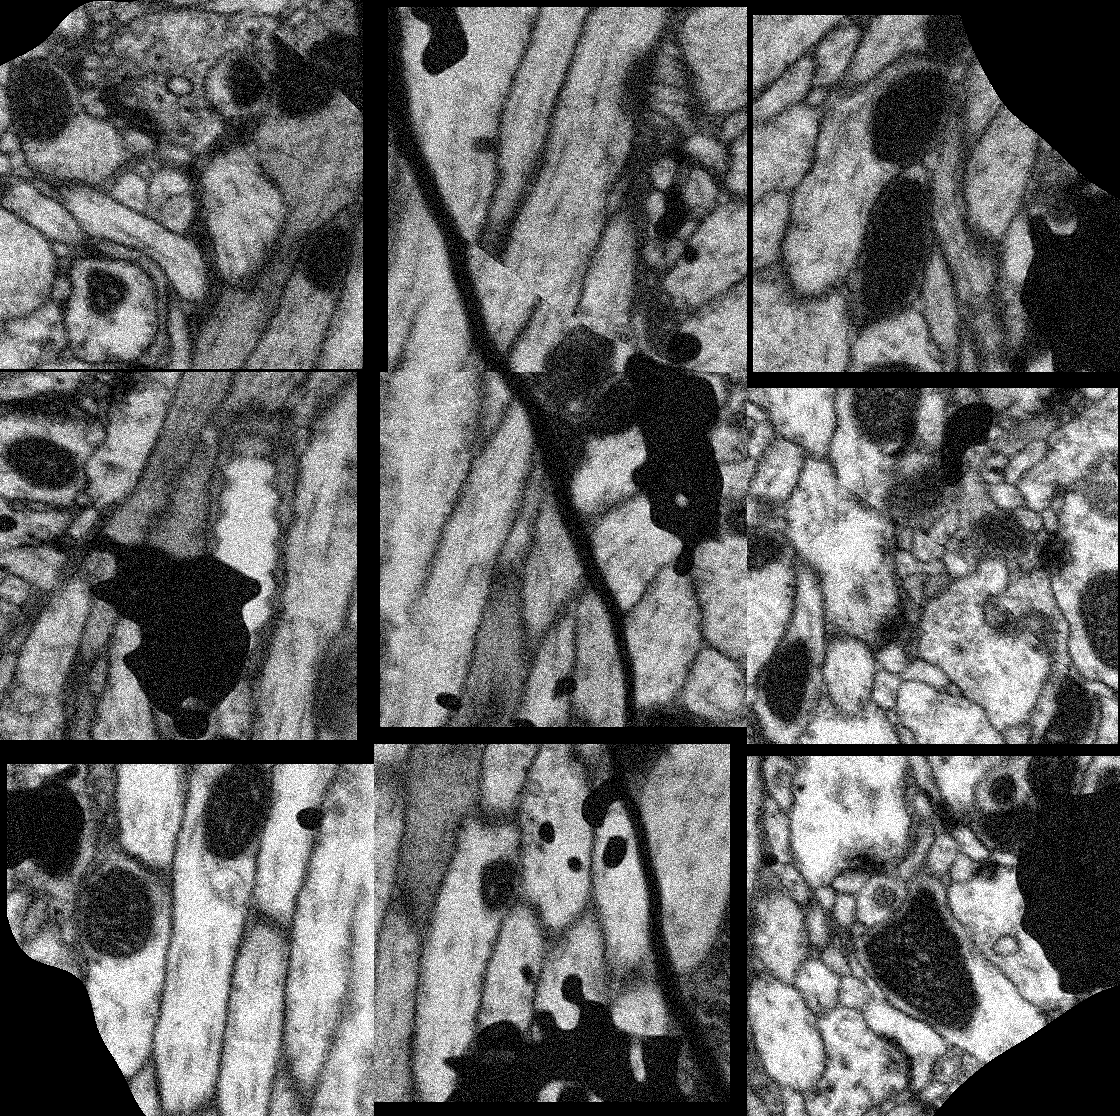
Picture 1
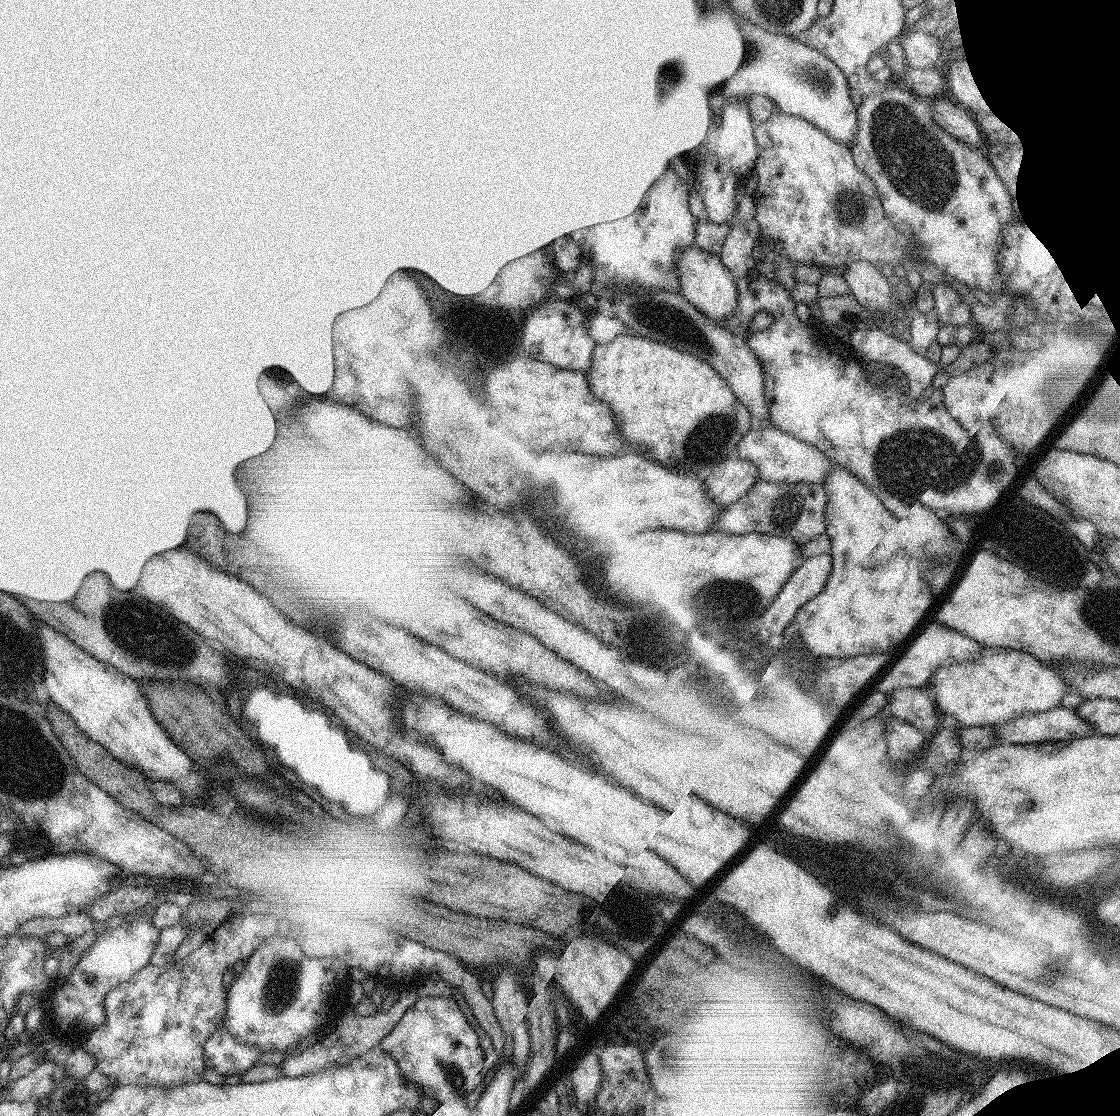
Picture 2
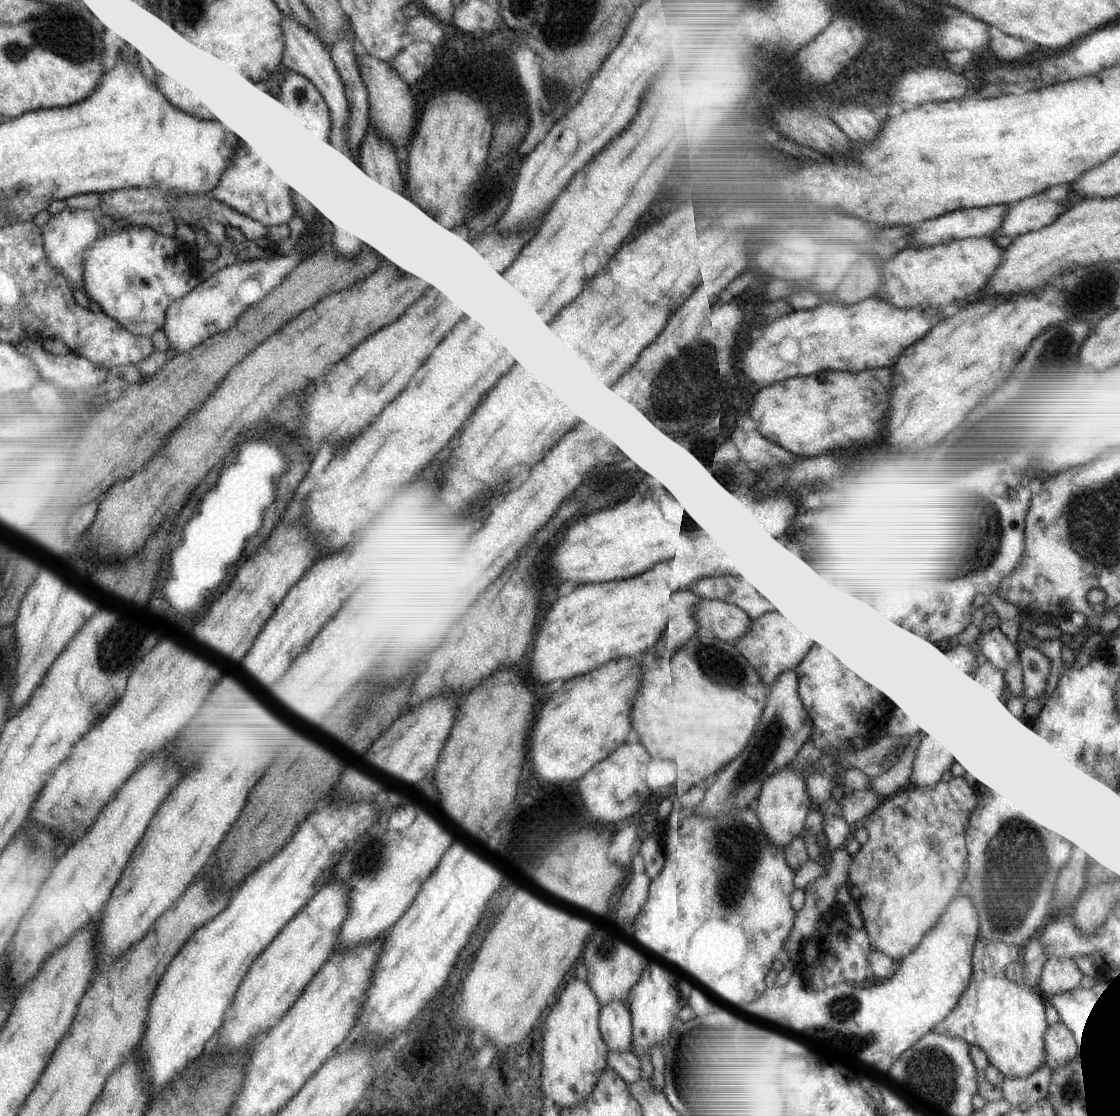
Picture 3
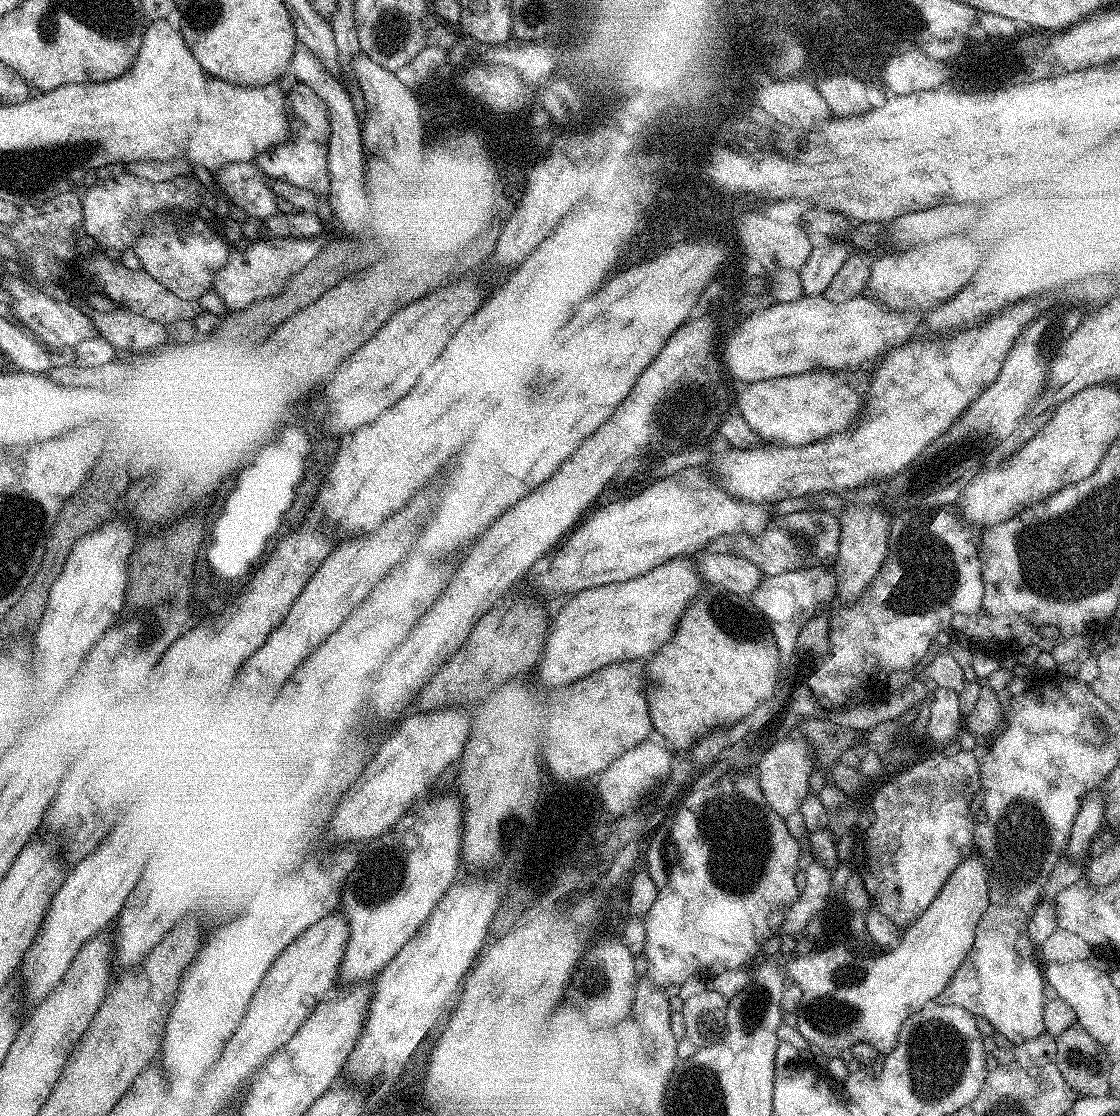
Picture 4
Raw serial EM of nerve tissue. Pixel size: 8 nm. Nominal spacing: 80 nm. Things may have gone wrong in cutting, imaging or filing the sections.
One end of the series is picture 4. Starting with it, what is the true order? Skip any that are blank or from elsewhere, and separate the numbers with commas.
4, 3, 2, 1

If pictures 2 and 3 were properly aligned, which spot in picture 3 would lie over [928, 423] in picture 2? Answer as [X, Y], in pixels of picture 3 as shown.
[982, 572]

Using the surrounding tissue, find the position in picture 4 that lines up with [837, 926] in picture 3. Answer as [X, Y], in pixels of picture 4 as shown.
[841, 902]

